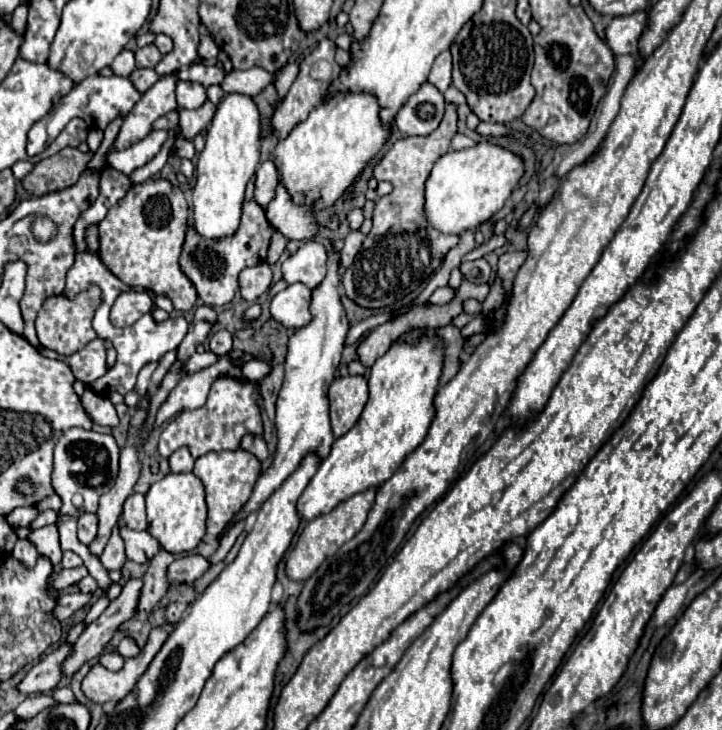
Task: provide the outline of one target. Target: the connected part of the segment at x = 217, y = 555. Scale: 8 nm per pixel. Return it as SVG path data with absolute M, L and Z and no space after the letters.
M245 517L239 519L239 521L235 521L235 525L221 537L221 545L219 545L219 549L211 555L211 563L217 563L217 561L225 559L225 555L229 553L229 549L231 549L233 543L235 543L235 539L237 539L243 531L245 531Z

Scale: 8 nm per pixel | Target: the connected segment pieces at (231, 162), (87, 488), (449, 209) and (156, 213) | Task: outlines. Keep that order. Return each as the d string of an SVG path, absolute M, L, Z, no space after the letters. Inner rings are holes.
M229 93L217 105L211 127L207 129L207 143L199 155L193 187L193 213L195 229L207 239L233 235L239 227L241 205L245 187L255 173L261 157L261 113L253 97L243 93Z
M79 427L65 431L65 435L55 445L55 465L53 465L53 489L63 499L63 507L59 509L59 515L67 513L79 517L79 513L83 511L95 513L99 497L113 487L117 471L119 471L119 447L113 435L85 431ZM75 493L81 493L85 499L81 509L73 507L71 503Z
M481 141L475 147L463 151L447 151L433 165L425 185L427 219L441 233L461 235L463 231L473 229L493 217L511 197L523 175L523 159L491 141Z
M153 179L135 185L99 223L99 257L107 269L129 287L145 287L167 295L175 309L191 311L197 301L193 283L179 269L179 253L189 225L189 205L179 187Z

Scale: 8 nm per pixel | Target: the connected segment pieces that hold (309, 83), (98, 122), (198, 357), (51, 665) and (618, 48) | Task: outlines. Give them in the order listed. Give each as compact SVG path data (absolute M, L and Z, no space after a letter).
M323 39L317 49L303 59L301 63L301 71L299 71L299 77L295 79L295 83L291 85L287 97L283 99L283 103L279 105L279 109L275 111L273 119L271 119L271 125L273 125L273 131L277 135L277 139L285 139L301 121L305 121L311 113L311 109L315 105L319 105L323 101L323 97L327 95L327 89L329 85L333 83L333 79L336 79L341 71L341 67L337 65L335 61L335 49L337 45L331 41L331 39Z
M91 75L85 77L81 83L77 83L57 105L55 109L49 113L51 119L47 123L47 133L49 133L49 143L55 141L55 137L63 131L63 127L73 119L73 117L81 117L89 127L93 129L105 129L115 117L125 119L125 115L129 115L129 111L135 107L137 99L141 99L141 93L133 87L133 83L125 77L101 77L101 75Z
M211 351L195 353L195 355L191 355L191 357L183 363L183 373L195 373L195 371L201 371L201 369L213 365L215 361L217 361L217 355L213 355Z
M63 641L55 651L51 651L39 663L35 663L31 667L31 671L27 673L27 677L21 681L19 691L21 693L49 693L49 691L57 689L59 681L63 679L61 659L65 659L65 655L69 655L69 647L73 647L73 643Z
M637 11L633 15L615 17L607 25L607 45L615 55L639 53L639 39L647 27L649 11Z

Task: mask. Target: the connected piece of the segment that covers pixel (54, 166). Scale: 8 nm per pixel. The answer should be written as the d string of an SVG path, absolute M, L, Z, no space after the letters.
M65 147L57 155L41 159L33 171L23 179L25 189L31 195L47 195L53 191L63 191L77 183L81 171L89 163L89 153L81 153L79 149Z

